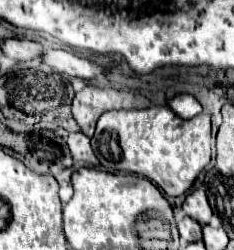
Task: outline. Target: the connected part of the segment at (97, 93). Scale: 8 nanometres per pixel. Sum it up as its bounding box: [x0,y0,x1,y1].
[72,86,150,138]

